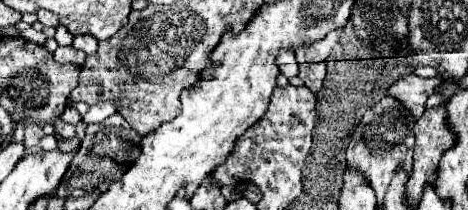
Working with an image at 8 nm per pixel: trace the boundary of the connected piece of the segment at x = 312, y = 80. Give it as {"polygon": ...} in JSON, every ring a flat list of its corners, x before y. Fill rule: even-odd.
{"polygon":[[302,63,299,64,298,77,304,81,304,85,318,95,322,89,322,81,326,77,326,63]]}

